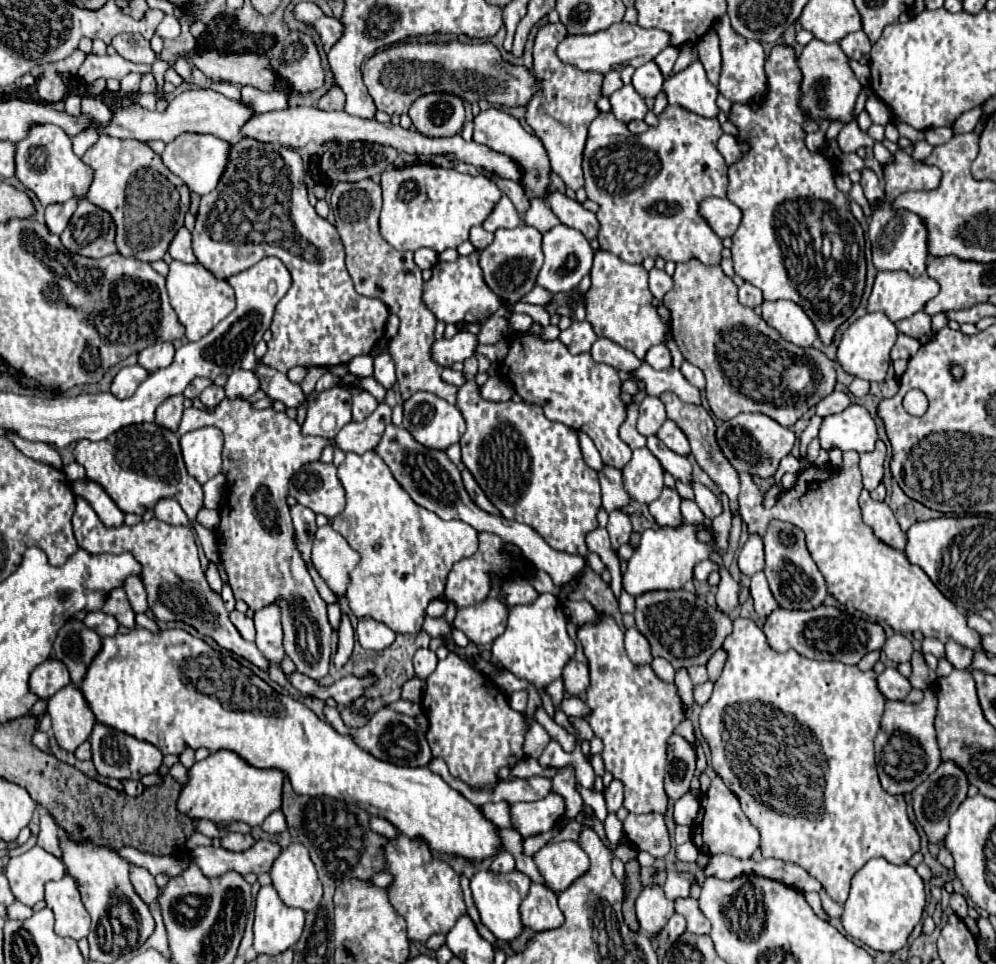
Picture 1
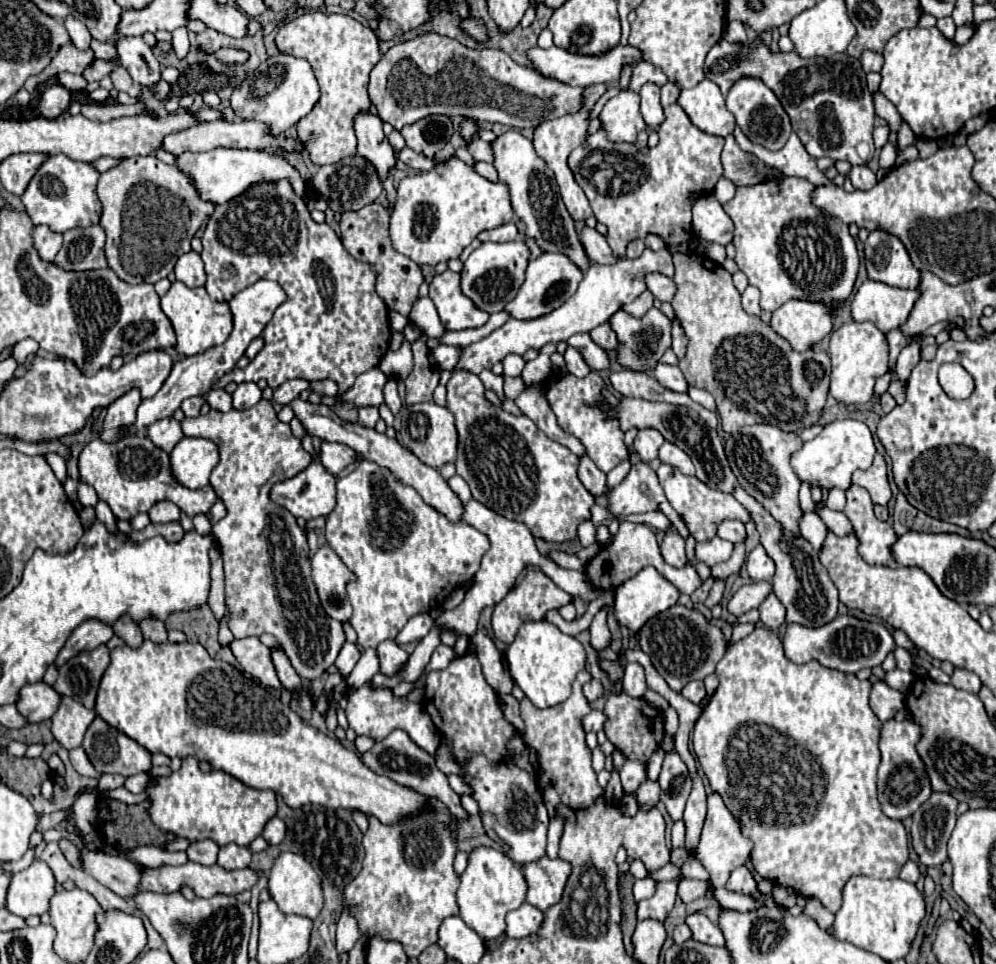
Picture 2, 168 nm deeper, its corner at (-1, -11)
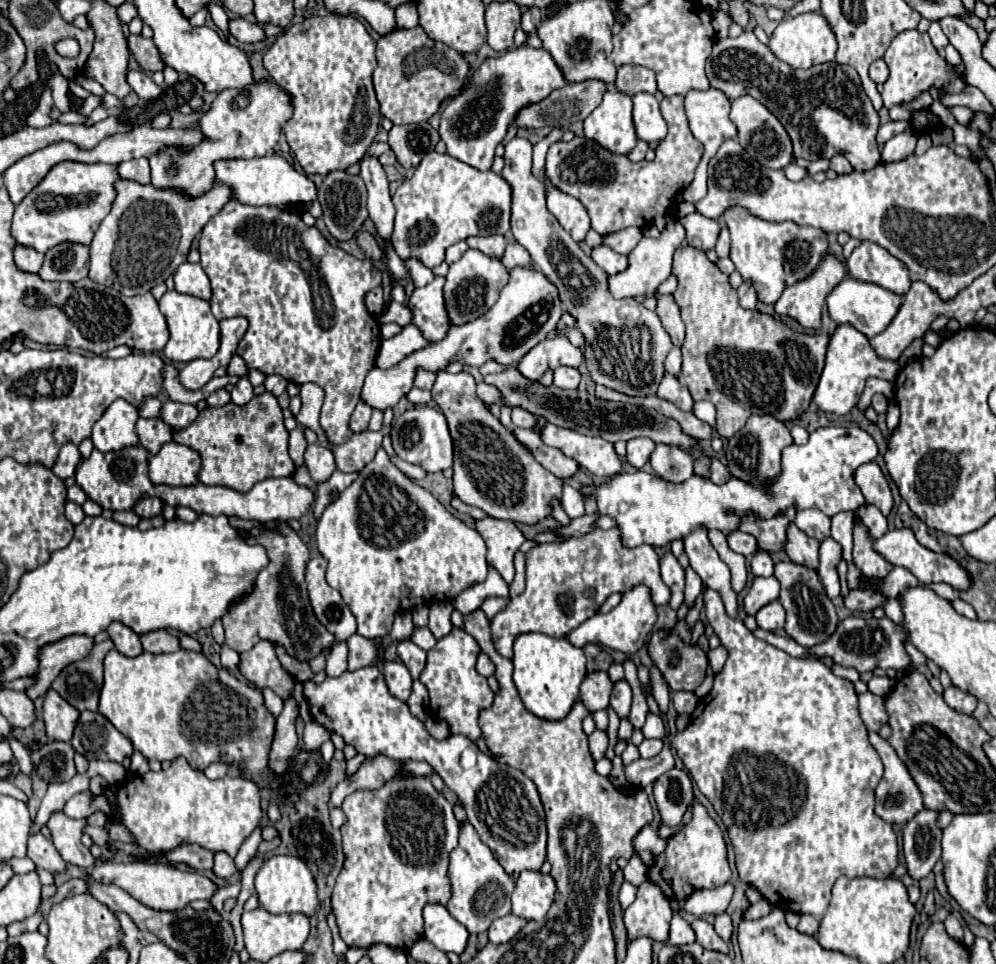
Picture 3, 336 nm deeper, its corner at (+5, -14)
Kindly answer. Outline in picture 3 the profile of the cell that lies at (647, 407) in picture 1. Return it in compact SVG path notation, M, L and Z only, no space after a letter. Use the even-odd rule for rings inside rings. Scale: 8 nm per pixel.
M636 438L636 440L630 440L628 442L628 462L634 466L634 468L642 468L648 460L650 460L650 454L654 452L656 444L652 440L644 440L644 438Z

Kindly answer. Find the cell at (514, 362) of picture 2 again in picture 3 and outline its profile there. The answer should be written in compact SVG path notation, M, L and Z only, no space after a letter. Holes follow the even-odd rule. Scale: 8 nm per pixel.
M550 336L538 346L534 346L518 364L518 372L524 378L540 378L544 370L556 368L556 366L572 366L578 368L584 362L584 352L576 348L566 336Z

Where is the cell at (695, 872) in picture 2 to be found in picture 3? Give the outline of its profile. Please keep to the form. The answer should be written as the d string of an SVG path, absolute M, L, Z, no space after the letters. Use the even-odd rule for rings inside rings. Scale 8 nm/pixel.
M722 912L722 914L716 916L714 930L716 930L724 940L728 940L728 938L732 936L732 920L730 920L730 916L728 916L726 912Z

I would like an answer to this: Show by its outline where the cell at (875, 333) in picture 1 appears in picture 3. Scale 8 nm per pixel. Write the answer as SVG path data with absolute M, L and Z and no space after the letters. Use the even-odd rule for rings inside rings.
M840 324L834 330L834 334L830 336L828 352L826 352L826 366L824 366L824 372L820 376L820 384L814 392L814 402L824 412L832 412L832 414L838 414L838 416L848 414L858 404L860 394L862 394L868 378L876 376L876 378L884 378L888 382L894 382L898 370L900 370L898 362L882 360L882 358L876 356L874 348L870 346L868 338L862 332L858 332L850 324Z

